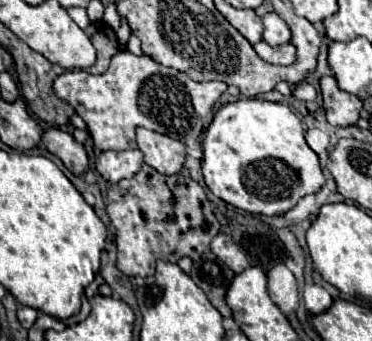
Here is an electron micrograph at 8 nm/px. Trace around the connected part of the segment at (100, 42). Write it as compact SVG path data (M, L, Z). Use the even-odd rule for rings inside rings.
M94 21L90 23L84 33L90 37L90 41L94 41L94 47L98 51L98 61L88 69L88 73L92 75L100 75L108 69L110 59L118 53L118 39L112 31L112 27L104 21Z

